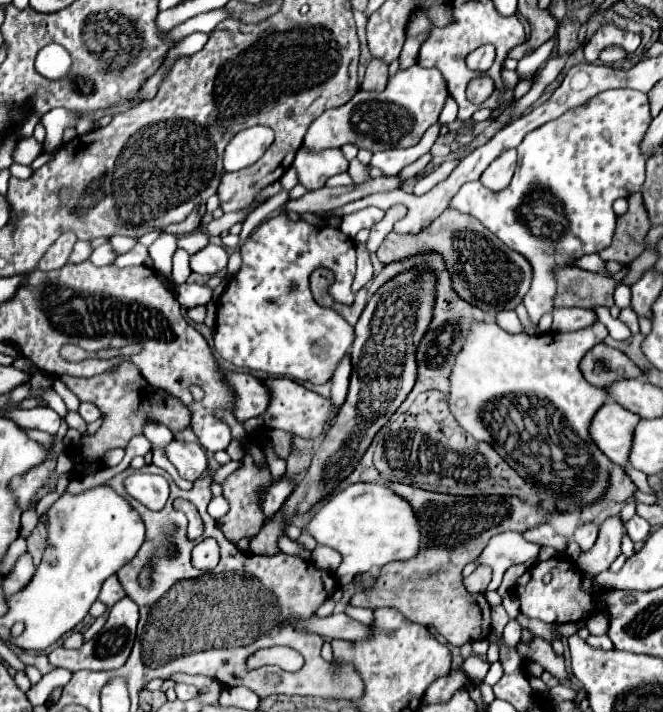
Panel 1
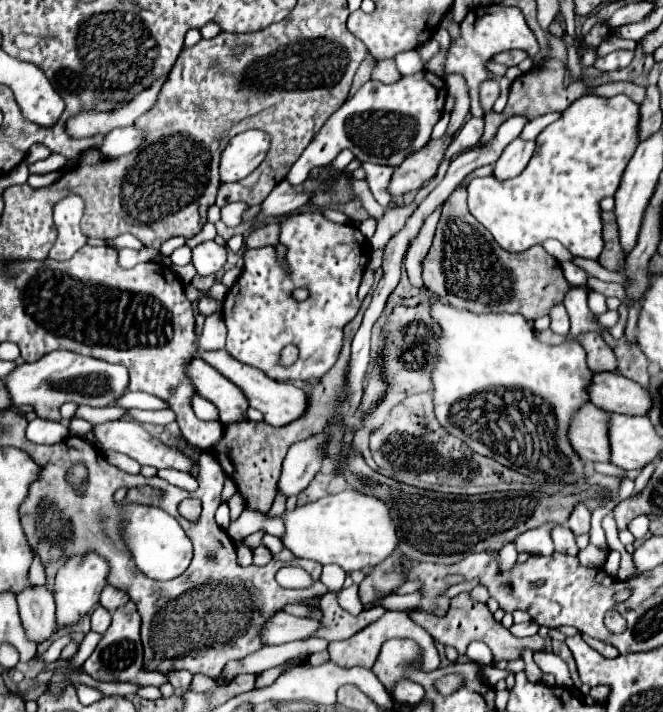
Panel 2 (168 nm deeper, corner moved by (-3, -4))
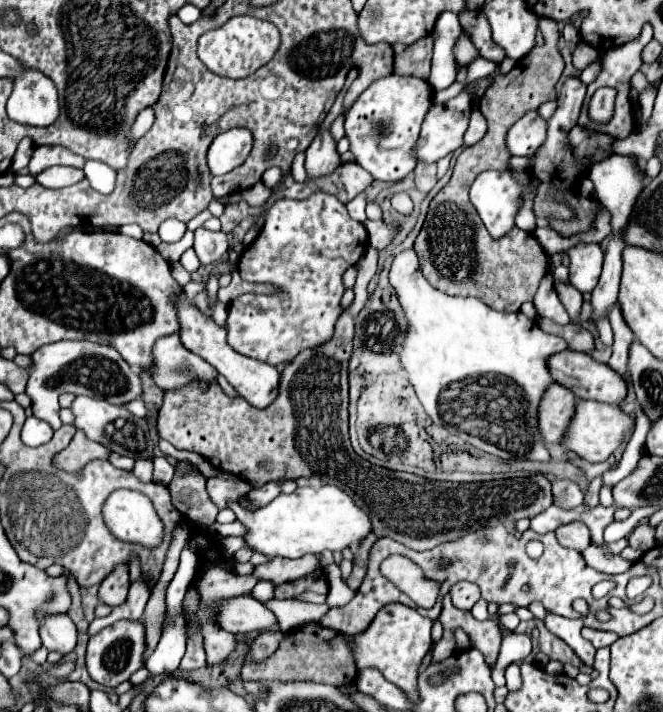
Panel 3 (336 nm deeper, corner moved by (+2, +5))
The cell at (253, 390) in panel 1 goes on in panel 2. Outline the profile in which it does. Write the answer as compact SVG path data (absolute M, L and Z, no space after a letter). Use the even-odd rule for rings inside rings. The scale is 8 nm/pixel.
M196 356L186 364L186 376L190 378L196 394L210 400L218 408L222 424L234 424L246 418L248 404L240 388L230 384L230 380L220 376L220 372L216 372L202 358Z

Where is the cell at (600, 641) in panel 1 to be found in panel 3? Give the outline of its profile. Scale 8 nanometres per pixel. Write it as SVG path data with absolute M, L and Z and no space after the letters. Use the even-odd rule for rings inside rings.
M587 627L581 631L581 635L583 635L587 641L591 641L597 649L601 649L601 647L609 647L609 645L613 645L613 643L619 639L615 633L597 631L597 629L587 629Z

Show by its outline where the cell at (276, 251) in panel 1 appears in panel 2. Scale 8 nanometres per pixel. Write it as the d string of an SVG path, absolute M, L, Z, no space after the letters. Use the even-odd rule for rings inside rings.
M294 212L280 220L280 244L288 248L286 260L290 262L290 274L282 270L276 260L276 248L264 246L244 252L244 272L228 290L224 300L224 322L228 326L226 350L242 364L260 368L272 380L318 380L328 372L338 360L342 348L342 330L358 314L360 302L356 298L362 274L368 266L372 252L370 242L352 224L336 224L328 220L322 212ZM294 288L306 288L310 296L304 302L292 298ZM288 344L298 346L300 358L294 366L280 366L280 350Z

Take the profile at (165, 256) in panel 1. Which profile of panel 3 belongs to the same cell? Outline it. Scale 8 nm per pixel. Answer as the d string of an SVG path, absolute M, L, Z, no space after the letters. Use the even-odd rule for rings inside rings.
M167 219L159 227L161 241L179 241L185 233L185 223L179 223L177 219Z

